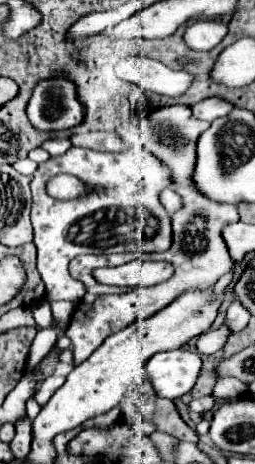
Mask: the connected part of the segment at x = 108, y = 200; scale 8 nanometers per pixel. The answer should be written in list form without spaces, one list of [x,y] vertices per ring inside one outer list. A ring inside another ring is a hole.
[[[69,148],[63,156],[49,158],[47,162],[39,164],[37,172],[31,180],[33,192],[33,208],[31,208],[31,222],[35,230],[35,246],[37,246],[37,270],[45,282],[47,294],[51,300],[81,300],[85,294],[85,284],[71,278],[67,266],[71,258],[79,254],[113,254],[113,252],[161,252],[171,246],[171,216],[159,202],[161,190],[171,186],[171,172],[165,164],[147,150],[141,152],[93,152],[87,148]],[[55,174],[73,174],[83,178],[87,184],[103,188],[101,194],[91,194],[85,200],[55,200],[47,196],[45,184]]]

